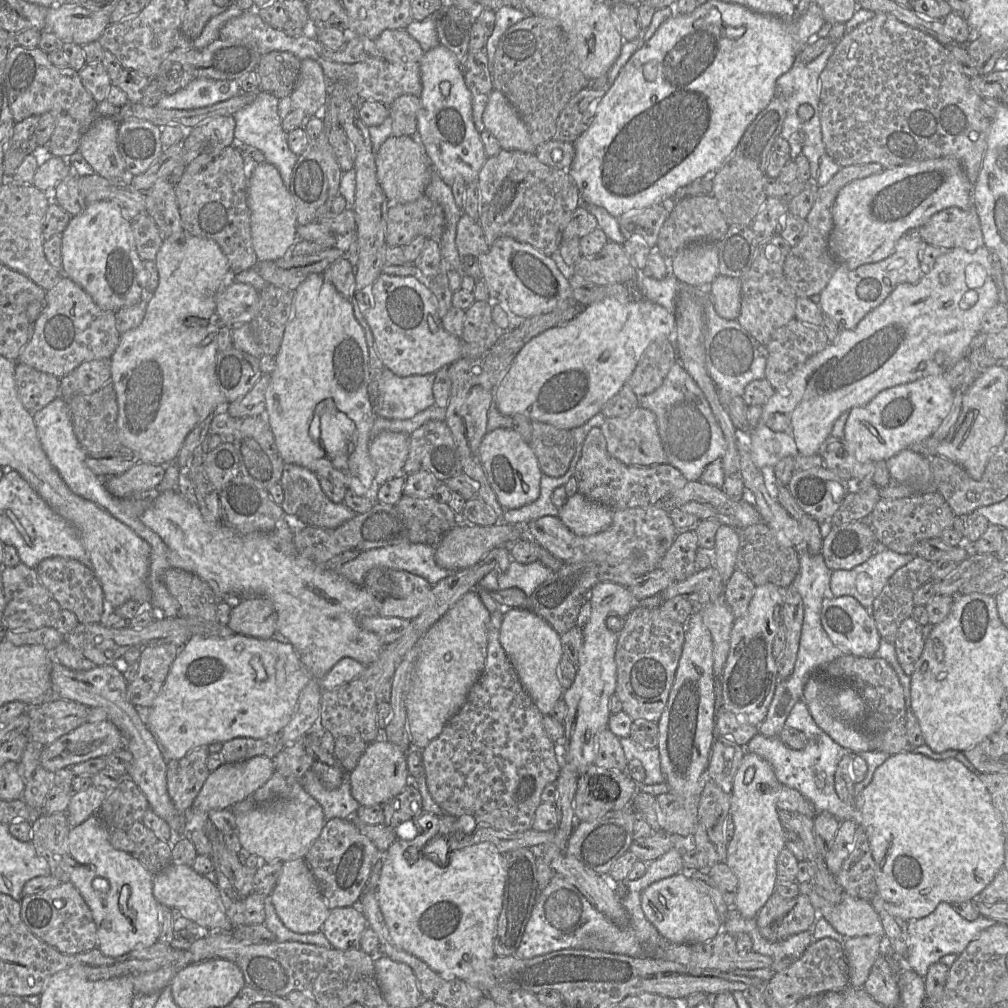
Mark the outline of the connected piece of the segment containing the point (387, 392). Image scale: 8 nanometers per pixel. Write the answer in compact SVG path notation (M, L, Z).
M384 366L378 382L378 397L374 405L376 416L387 419L410 419L435 404L433 384L435 373L397 376Z

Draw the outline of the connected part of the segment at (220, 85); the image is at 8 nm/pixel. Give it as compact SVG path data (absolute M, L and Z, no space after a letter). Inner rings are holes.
M197 78L174 94L164 95L156 106L192 110L226 101L241 92L240 80Z

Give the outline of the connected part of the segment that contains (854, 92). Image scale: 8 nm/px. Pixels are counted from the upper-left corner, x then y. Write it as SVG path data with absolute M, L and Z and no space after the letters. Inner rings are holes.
M876 12L875 16L846 32L836 43L834 53L820 76L820 122L826 153L842 168L844 166L879 163L884 169L907 165L927 159L950 157L962 166L968 180L974 185L978 179L986 149L990 120L981 109L982 98L973 90L970 77L960 68L949 50L934 37L911 27L891 14Z

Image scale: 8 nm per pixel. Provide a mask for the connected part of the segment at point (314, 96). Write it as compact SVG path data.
M301 60L300 74L290 98L292 110L303 110L307 118L321 113L327 101L327 78L317 61Z

